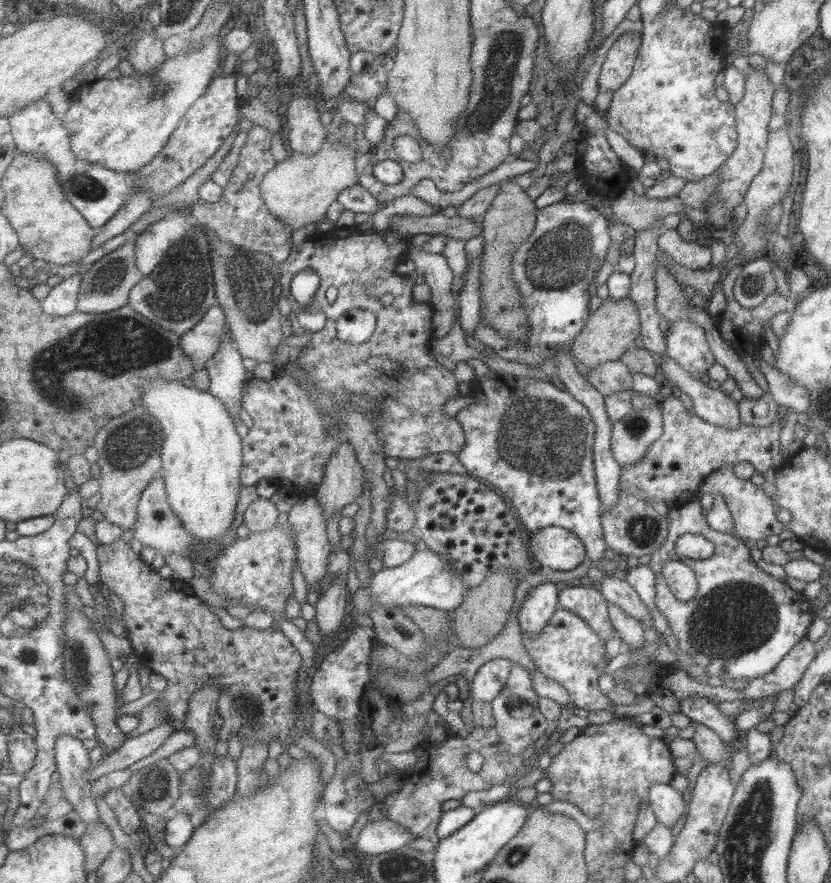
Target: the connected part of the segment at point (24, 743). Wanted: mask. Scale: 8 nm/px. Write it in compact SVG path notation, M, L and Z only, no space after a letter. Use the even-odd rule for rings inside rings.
M14 727L11 736L11 751L9 767L14 773L27 774L32 771L38 761L40 748L38 748L37 737L24 732L21 727Z

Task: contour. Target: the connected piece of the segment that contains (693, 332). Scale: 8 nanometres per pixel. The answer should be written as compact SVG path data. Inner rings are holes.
M682 319L671 325L666 333L667 351L692 378L700 379L712 370L717 361L707 335L692 319Z

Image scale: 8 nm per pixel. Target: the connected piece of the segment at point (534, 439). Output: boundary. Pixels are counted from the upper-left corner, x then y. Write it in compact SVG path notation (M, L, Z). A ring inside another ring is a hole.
M494 371L494 374L491 373L488 379L476 378L466 387L468 392L482 398L483 406L479 402L479 407L466 407L457 416L467 434L466 447L458 457L469 474L496 484L513 501L521 522L530 532L540 532L549 527L563 527L576 532L587 545L592 567L599 566L608 545L603 536L603 503L595 476L596 426L588 405L567 389L561 390L549 381L509 375L508 372Z

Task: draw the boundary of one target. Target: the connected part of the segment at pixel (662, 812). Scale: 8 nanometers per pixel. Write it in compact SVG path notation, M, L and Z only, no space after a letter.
M652 783L650 806L658 823L673 828L684 814L687 794L682 794L668 784Z

